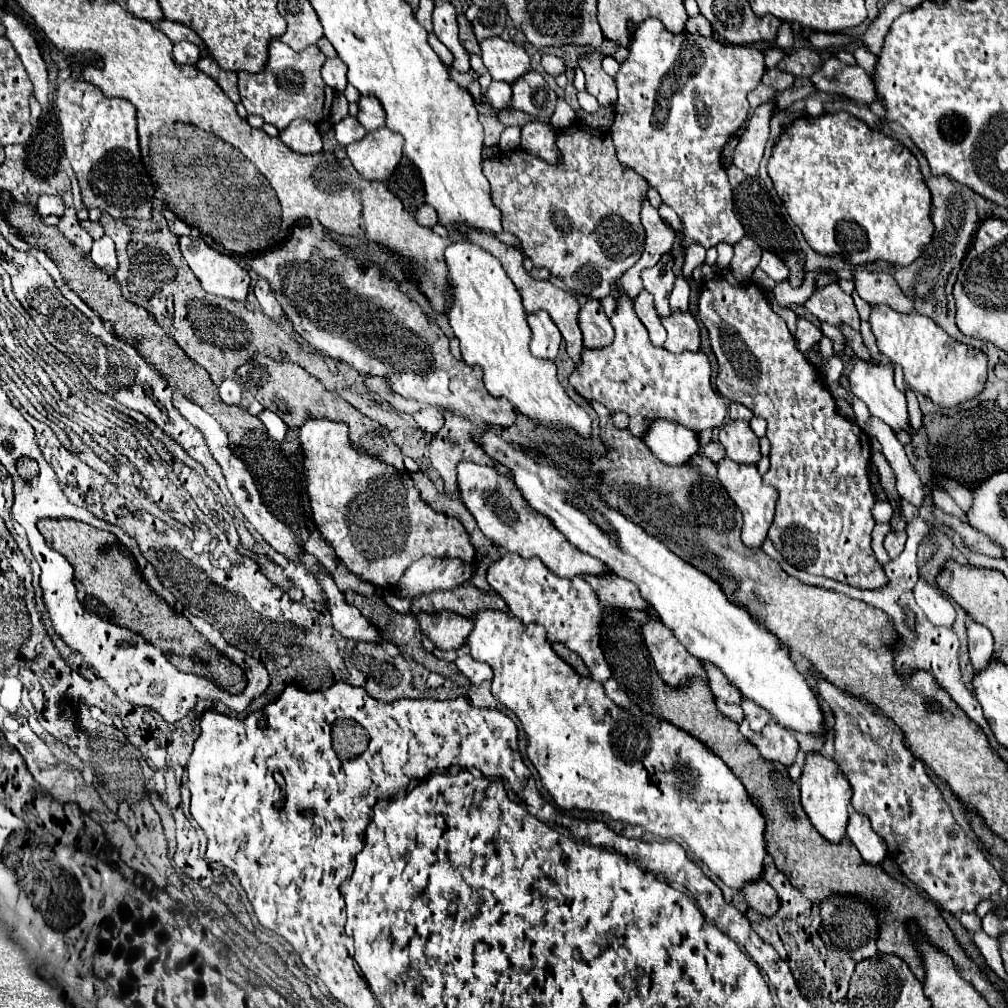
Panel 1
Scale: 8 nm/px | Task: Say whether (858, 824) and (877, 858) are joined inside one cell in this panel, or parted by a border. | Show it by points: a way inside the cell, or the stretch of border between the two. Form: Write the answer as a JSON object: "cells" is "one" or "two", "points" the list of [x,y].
{"cells":"one","points":[[869,843]]}

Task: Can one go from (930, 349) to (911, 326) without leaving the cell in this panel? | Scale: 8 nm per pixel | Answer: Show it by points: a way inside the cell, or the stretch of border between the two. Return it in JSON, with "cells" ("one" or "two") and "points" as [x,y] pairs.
{"cells":"one","points":[[922,342]]}

